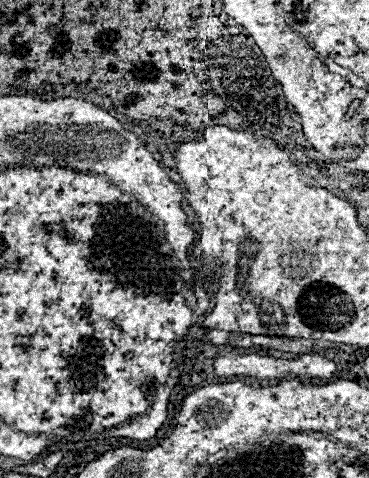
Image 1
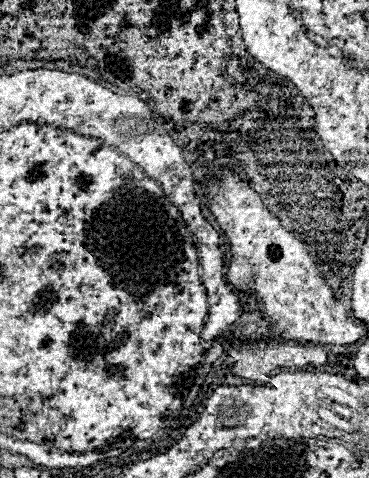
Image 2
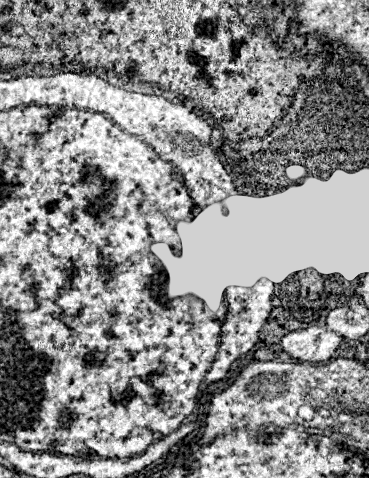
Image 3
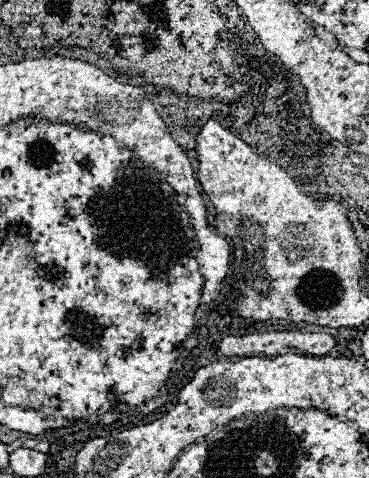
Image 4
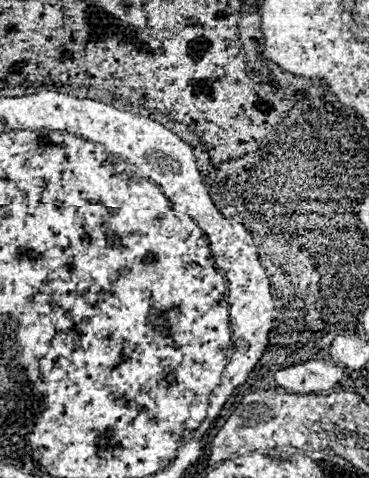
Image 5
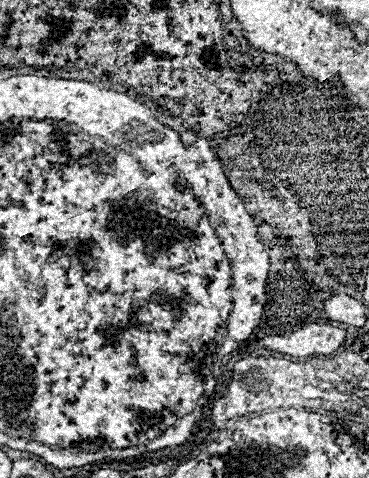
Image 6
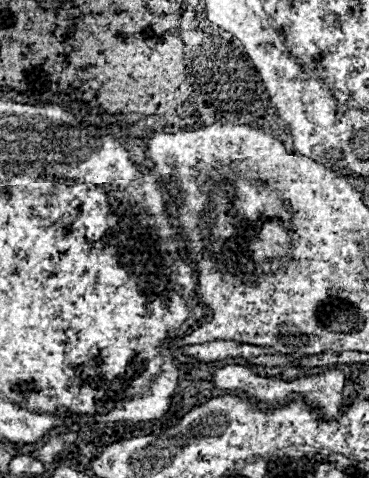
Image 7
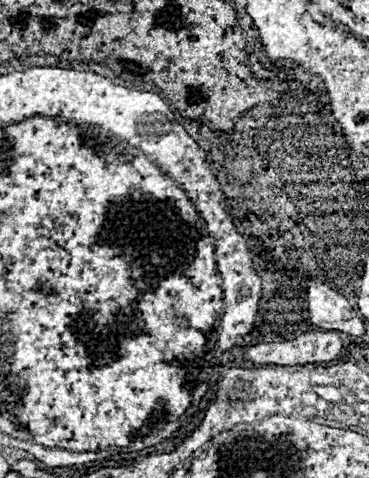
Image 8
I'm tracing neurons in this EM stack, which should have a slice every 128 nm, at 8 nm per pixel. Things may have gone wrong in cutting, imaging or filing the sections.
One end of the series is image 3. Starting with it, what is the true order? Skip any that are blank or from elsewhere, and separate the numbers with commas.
3, 5, 6, 8, 2, 4, 1, 7

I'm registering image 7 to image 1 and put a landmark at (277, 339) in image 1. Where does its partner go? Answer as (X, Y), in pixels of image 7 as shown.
(285, 345)

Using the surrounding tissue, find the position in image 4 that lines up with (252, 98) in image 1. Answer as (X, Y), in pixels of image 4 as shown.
(250, 81)

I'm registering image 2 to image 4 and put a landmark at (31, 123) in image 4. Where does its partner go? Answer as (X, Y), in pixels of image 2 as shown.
(26, 141)

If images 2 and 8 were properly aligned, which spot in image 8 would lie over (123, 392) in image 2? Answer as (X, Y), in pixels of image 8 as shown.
(125, 383)

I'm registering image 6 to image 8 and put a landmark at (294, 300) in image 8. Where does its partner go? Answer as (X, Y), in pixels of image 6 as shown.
(295, 294)

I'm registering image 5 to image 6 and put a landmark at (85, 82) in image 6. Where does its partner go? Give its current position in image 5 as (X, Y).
(98, 101)

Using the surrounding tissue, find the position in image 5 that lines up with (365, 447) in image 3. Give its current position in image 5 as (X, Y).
(368, 474)

